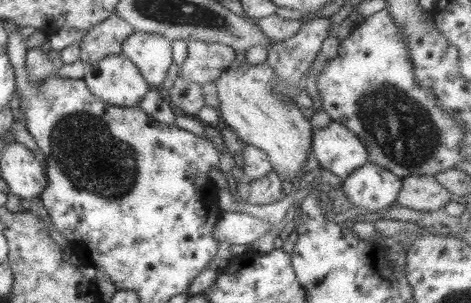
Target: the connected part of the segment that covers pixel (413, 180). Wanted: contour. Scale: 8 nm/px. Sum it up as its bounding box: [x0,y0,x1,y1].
[396,175,453,212]

